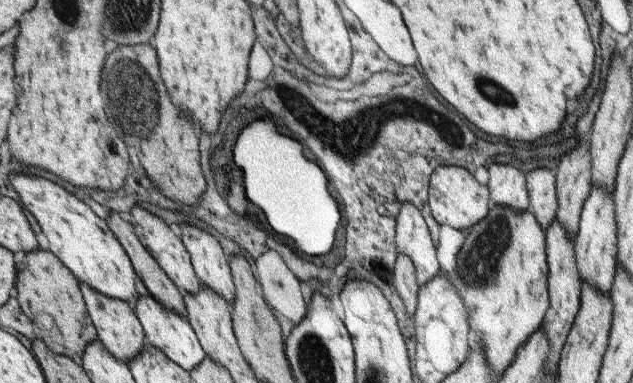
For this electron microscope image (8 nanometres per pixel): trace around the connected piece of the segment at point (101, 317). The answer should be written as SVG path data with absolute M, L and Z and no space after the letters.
M84 281L81 282L81 289L85 295L85 301L88 302L87 307L91 320L94 324L98 324L97 339L105 346L106 350L124 362L136 356L144 348L146 338L144 329L136 320L128 303L99 293Z

